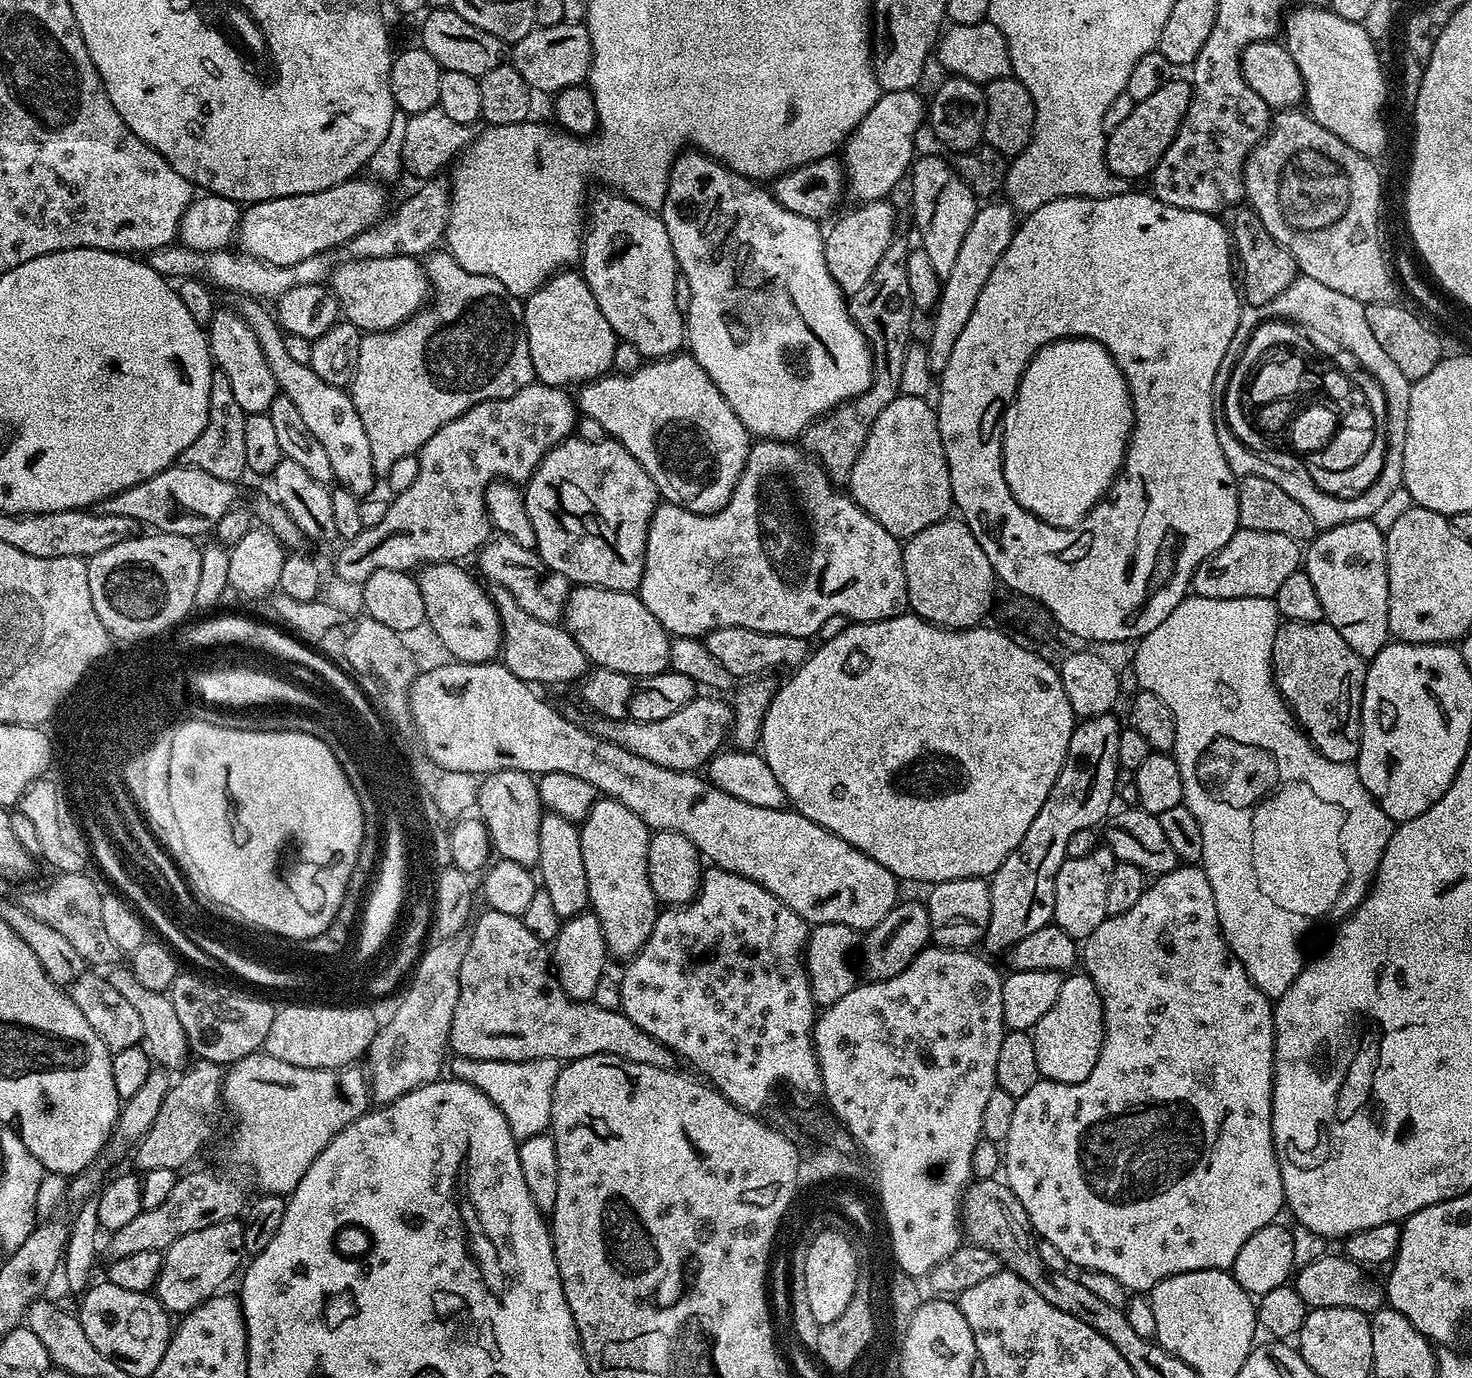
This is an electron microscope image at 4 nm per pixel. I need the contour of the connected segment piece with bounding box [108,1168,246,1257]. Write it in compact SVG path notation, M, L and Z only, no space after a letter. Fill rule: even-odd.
M204 1168L201 1172L188 1170L177 1179L170 1198L162 1202L162 1206L145 1208L132 1219L122 1230L111 1233L108 1248L113 1257L126 1254L138 1254L138 1250L154 1250L163 1252L182 1234L191 1234L193 1230L203 1230L205 1226L214 1226L214 1222L222 1222L239 1217L245 1211L244 1188L236 1180L228 1176L219 1176L216 1172Z

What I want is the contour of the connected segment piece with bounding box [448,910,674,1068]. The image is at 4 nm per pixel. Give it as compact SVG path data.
M485 910L475 917L468 936L468 949L462 960L458 1006L454 1006L454 1018L450 1026L448 1042L451 1051L458 1056L479 1060L541 1060L550 1058L567 1062L594 1054L614 1054L626 1058L626 1062L642 1062L646 1066L672 1068L674 1054L658 1038L650 1038L626 1014L615 1008L599 1008L587 1000L572 1000L562 990L552 970L549 949L526 930L519 916Z

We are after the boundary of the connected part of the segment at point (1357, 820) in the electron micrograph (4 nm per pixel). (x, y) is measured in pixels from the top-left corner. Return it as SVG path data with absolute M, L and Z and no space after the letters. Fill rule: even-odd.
M1195 594L1184 597L1182 603L1174 606L1174 611L1162 626L1150 630L1135 645L1134 655L1130 663L1130 671L1136 675L1139 687L1150 694L1158 694L1166 706L1170 706L1170 714L1174 714L1176 723L1176 747L1174 759L1182 774L1183 804L1194 814L1200 827L1199 863L1202 865L1206 878L1210 878L1210 890L1214 890L1214 902L1218 910L1218 922L1224 935L1224 941L1230 946L1256 988L1262 990L1270 998L1278 998L1286 994L1288 987L1298 978L1304 968L1306 956L1300 953L1300 943L1304 935L1319 922L1323 916L1337 912L1340 918L1347 917L1356 911L1368 894L1376 879L1376 871L1380 865L1382 854L1392 837L1394 821L1378 806L1378 802L1362 786L1362 778L1357 774L1352 764L1330 762L1313 746L1300 725L1296 723L1292 711L1280 697L1276 681L1272 678L1272 647L1276 637L1276 629L1280 627L1282 617L1276 609L1276 601L1272 598L1202 598Z

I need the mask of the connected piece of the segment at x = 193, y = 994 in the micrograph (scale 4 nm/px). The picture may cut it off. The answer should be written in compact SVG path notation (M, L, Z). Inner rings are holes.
M178 974L166 995L170 998L178 1019L182 1021L182 1030L186 1030L189 1049L202 1060L231 1062L261 1051L266 1034L270 1032L270 1026L277 1014L277 1009L272 1008L268 1000L259 1000L258 997L251 996L248 992L239 992L238 989L227 988L224 984L211 984L210 981L203 980L200 976Z

